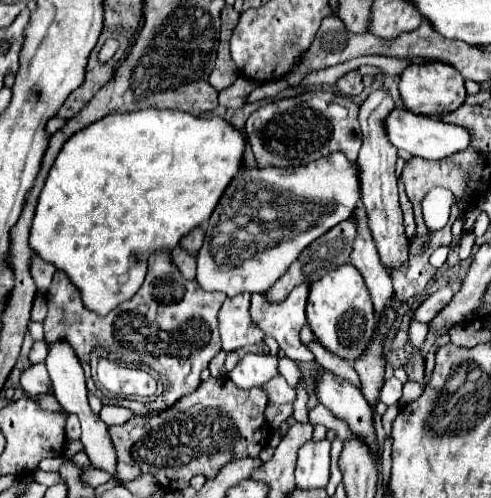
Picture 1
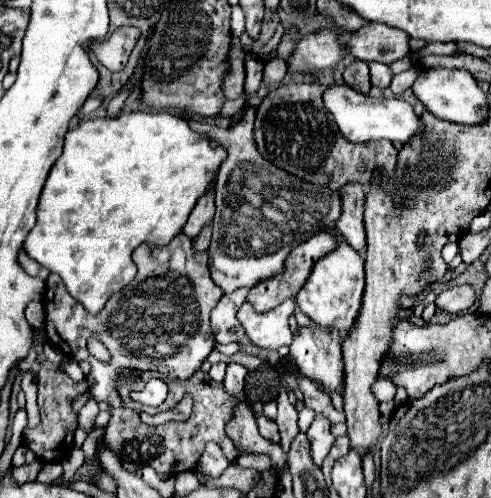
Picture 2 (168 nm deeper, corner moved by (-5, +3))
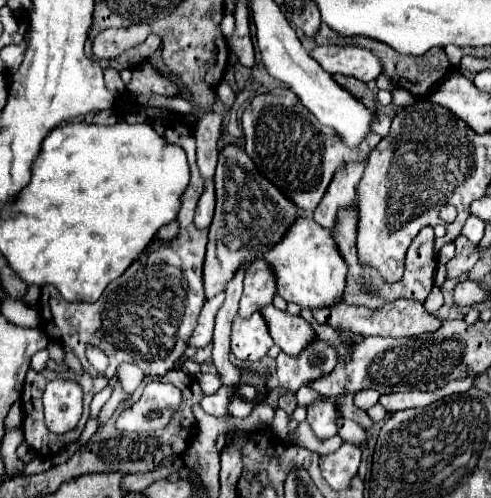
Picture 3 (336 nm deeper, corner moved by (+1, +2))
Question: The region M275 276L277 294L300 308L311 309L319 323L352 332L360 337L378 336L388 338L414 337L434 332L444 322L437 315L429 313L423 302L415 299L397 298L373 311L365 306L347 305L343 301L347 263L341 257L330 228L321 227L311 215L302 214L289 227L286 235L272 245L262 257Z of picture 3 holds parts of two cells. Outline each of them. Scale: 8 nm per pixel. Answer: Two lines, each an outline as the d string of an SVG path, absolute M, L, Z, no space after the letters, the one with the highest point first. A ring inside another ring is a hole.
M302 214L286 235L262 257L275 276L277 294L304 309L330 308L340 301L348 273L330 228L321 227L311 215Z
M397 298L385 303L381 309L373 311L365 306L347 305L343 299L340 299L330 308L317 308L312 310L312 313L319 323L329 324L344 332L356 333L363 338L369 336L399 338L434 332L441 327L444 320L429 313L423 306L423 302L415 301L415 299Z

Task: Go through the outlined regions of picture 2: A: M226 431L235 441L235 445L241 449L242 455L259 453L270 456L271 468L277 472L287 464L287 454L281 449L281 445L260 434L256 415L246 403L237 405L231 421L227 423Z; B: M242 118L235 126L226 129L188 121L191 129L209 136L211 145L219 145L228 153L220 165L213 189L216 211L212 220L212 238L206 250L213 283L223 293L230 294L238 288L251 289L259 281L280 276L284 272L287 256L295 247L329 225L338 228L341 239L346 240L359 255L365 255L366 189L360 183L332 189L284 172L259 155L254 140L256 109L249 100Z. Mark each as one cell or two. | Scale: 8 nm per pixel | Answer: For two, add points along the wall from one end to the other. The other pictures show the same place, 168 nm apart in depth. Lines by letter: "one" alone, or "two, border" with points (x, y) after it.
A: one
B: two, border (340, 189), (341, 212), (334, 225)

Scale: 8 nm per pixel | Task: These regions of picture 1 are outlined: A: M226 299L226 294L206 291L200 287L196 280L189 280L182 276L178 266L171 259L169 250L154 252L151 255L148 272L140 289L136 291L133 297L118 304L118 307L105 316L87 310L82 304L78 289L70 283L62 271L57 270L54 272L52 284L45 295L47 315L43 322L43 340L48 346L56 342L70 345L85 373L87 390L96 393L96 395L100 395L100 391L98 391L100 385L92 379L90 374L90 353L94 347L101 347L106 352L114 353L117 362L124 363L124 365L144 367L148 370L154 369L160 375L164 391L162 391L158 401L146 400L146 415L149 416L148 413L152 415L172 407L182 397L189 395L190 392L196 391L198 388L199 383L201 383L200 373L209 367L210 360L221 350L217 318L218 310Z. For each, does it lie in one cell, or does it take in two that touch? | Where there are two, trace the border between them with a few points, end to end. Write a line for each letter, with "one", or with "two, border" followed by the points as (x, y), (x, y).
A: one

